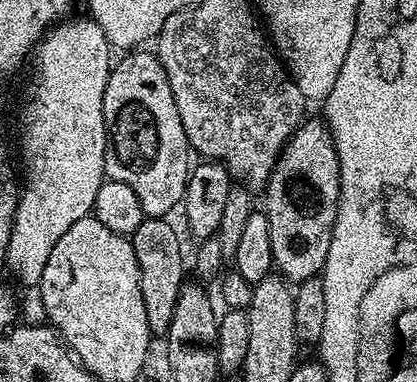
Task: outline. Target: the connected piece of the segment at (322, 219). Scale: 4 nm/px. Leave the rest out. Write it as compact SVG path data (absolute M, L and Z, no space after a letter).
M306 119L297 127L263 189L263 211L271 226L273 267L289 282L306 280L324 268L339 210L339 154L329 125L317 120Z

